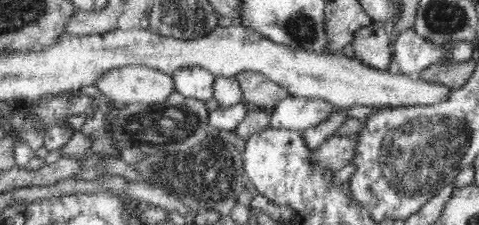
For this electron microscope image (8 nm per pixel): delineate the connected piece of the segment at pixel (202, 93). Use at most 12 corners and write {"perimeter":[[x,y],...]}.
{"perimeter":[[198,66],[177,69],[175,91],[186,98],[213,97],[215,76]]}

